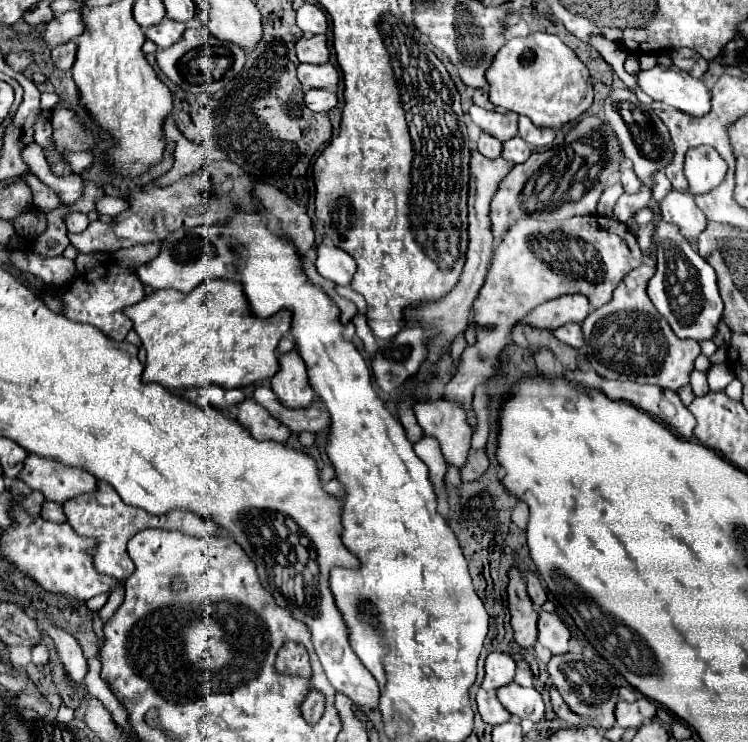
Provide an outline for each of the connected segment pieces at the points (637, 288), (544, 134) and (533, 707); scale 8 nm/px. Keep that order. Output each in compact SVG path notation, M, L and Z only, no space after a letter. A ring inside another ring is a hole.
M642 264L634 268L626 278L618 284L614 290L614 298L604 304L602 308L592 310L586 320L582 322L582 332L584 332L584 342L586 342L586 356L592 368L608 380L632 380L638 384L656 384L668 390L680 390L690 384L690 372L694 370L694 360L700 354L700 344L690 342L690 340L680 340L674 338L674 332L670 330L668 322L654 310L648 294L646 294L646 284L654 276L656 266L654 264Z
M520 116L520 138L524 138L534 150L542 150L554 142L556 132L550 128L538 128L530 118Z
M510 682L508 686L498 688L496 694L498 694L498 700L502 702L502 706L514 716L528 718L532 722L538 722L544 716L542 696L534 688L522 688L522 686Z

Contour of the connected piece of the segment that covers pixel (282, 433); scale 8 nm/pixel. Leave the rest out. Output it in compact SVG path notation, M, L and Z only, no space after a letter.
M246 398L238 404L238 422L244 424L252 434L262 440L276 440L276 442L286 442L290 436L290 430L278 422L264 406L258 406L254 398Z

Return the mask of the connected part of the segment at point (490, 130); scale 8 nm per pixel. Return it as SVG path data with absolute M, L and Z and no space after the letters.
M472 106L468 114L486 134L498 138L500 142L506 142L518 134L518 114L514 112L498 114L498 112L490 112L490 110Z

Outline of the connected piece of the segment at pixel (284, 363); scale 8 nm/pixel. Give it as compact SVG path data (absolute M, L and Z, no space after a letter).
M298 350L280 354L280 372L272 378L272 390L278 394L280 402L288 408L306 408L314 398L310 386L306 364Z

